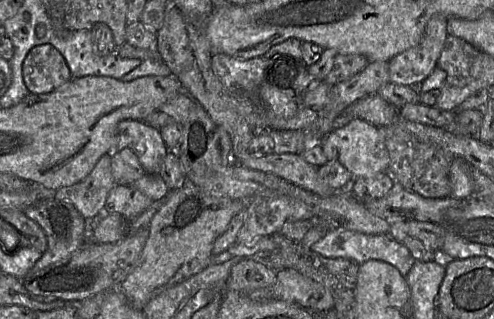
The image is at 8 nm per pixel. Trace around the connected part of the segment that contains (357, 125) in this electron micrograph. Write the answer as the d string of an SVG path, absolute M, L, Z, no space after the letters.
M354 119L343 127L333 129L319 143L328 162L336 161L342 164L352 174L352 180L390 174L388 172L390 158L385 138L378 127L367 121Z

